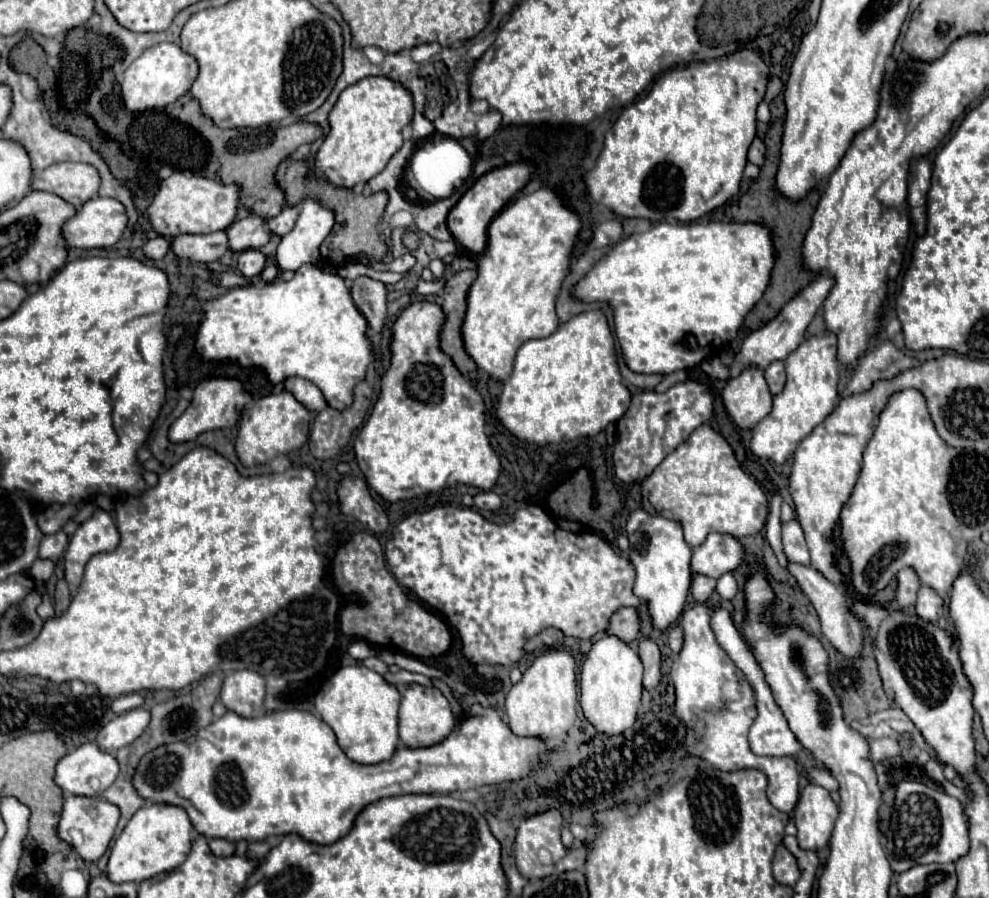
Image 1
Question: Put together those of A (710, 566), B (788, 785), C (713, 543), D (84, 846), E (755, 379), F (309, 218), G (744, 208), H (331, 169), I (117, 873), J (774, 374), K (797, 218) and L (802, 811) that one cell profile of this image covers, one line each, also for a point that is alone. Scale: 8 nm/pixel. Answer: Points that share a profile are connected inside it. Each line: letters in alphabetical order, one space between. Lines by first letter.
A C
B
D
E
F
G K
H
I
J
L

